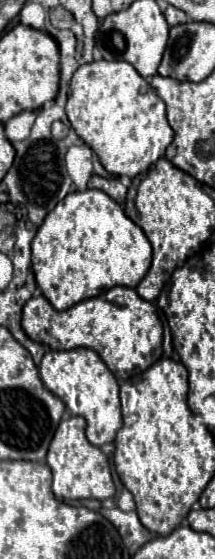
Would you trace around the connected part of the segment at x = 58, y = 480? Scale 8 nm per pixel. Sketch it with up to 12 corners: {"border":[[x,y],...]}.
{"border":[[65,417],[47,465],[59,499],[115,495],[111,465],[87,441],[83,417]]}

